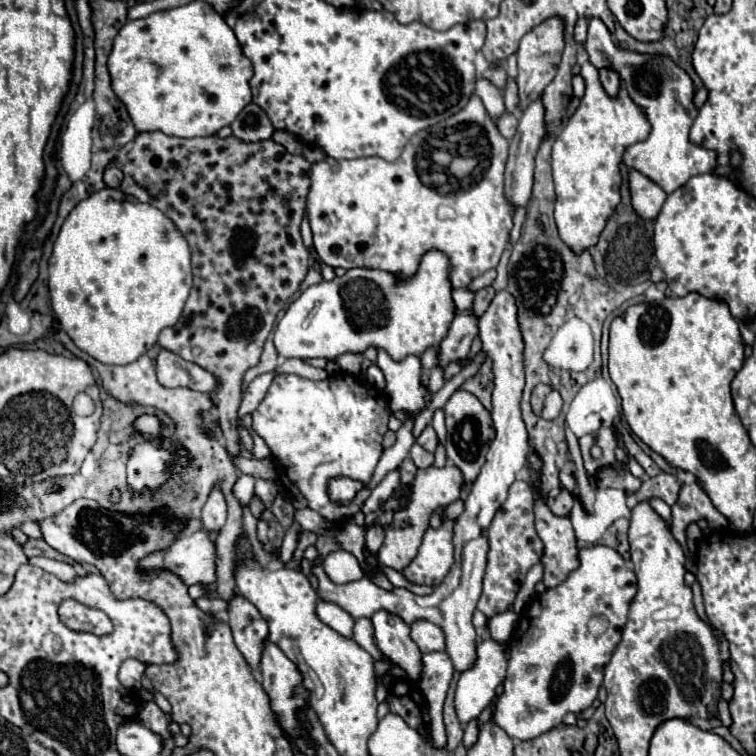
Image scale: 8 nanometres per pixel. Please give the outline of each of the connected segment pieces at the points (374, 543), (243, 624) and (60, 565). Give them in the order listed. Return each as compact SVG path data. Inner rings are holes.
M374 522L366 532L366 548L370 550L372 556L376 556L376 550L382 546L382 540L384 540L384 528L378 522Z
M240 594L228 600L226 612L228 612L228 626L232 630L238 650L246 658L248 666L256 670L260 664L264 640L268 638L268 624L264 622L256 606L252 606L252 602L248 602Z
M32 556L28 558L28 564L32 566L38 566L50 574L56 574L58 578L64 578L68 582L68 578L74 578L76 576L76 570L66 564L66 562L58 562L58 560L52 560L52 558L44 558L44 556Z

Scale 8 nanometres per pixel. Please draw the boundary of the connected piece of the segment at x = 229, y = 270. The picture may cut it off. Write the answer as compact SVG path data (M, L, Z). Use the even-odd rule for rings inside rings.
M140 132L134 138L134 148L122 162L124 180L120 190L168 214L190 244L194 286L178 324L162 330L158 344L206 368L218 378L214 402L230 458L240 452L236 414L242 400L242 376L248 368L258 364L276 314L300 288L312 264L310 252L300 236L300 222L310 190L310 166L304 156L286 152L286 148L274 140L242 142L236 136L218 138L214 134L206 138L176 138L160 132Z

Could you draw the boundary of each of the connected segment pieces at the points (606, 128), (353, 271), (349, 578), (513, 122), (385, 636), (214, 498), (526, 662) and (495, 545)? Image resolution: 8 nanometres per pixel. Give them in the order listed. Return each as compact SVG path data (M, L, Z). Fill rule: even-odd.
M590 62L582 64L580 74L586 80L586 94L580 108L556 136L552 148L552 176L556 186L554 220L562 242L574 254L596 246L600 232L620 204L622 154L628 146L646 140L650 134L646 110L632 102L624 86L620 86L620 98L610 98L598 80L598 70Z
M440 250L424 252L414 278L400 280L390 272L376 268L350 268L344 276L334 276L330 282L320 282L306 288L286 310L274 330L274 346L286 358L338 358L342 354L364 354L368 348L382 348L394 360L406 356L422 356L428 348L440 346L450 322L454 320L454 300L450 282L450 258ZM408 304L418 304L418 310L408 310Z
M338 549L328 558L324 558L322 568L334 584L346 584L346 582L354 582L362 578L358 560L354 558L354 554L343 549Z
M504 112L504 114L496 120L496 126L498 126L500 134L502 134L504 138L508 138L508 140L510 140L510 138L514 136L514 132L516 132L516 126L518 126L518 116Z
M378 610L372 616L372 624L374 640L380 652L402 666L410 680L418 680L422 672L422 654L420 650L416 650L416 644L408 634L410 626L400 616L386 610Z
M212 490L206 506L202 508L204 530L208 530L210 534L218 534L218 530L224 526L224 522L226 522L226 502L224 502L224 496L220 494L220 490Z
M592 546L592 548L580 548L578 550L578 562L580 566L568 574L568 578L556 586L546 590L544 594L536 596L526 612L518 620L518 628L508 640L510 648L510 660L508 660L508 676L504 684L504 694L498 698L494 706L494 718L496 724L506 730L510 738L518 740L530 740L540 736L542 732L548 732L562 724L562 718L568 712L580 714L598 696L604 666L608 664L612 650L618 646L622 638L622 628L628 618L628 608L632 598L636 596L636 574L632 566L614 550L608 546ZM594 616L604 616L604 624L600 624L600 630L590 634L588 622ZM534 708L538 712L538 724L518 720L526 714L526 710Z
M516 480L510 486L508 498L498 508L492 524L484 530L484 536L488 540L488 566L486 566L486 574L484 574L484 590L478 600L478 610L486 618L492 618L512 606L512 602L526 578L526 572L536 562L540 562L544 544L534 528L532 506L534 506L534 498L532 498L530 484Z

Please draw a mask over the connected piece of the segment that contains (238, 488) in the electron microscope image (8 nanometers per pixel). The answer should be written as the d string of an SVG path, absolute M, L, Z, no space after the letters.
M242 474L238 476L238 480L233 487L233 494L236 500L240 502L240 506L248 506L250 500L254 496L256 479L251 475Z

